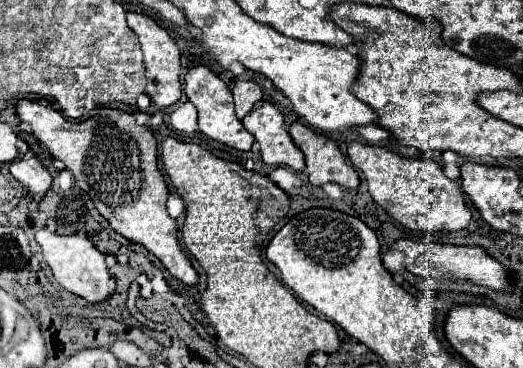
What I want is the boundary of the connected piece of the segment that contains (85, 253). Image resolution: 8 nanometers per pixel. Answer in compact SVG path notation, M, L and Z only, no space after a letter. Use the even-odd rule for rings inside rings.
M39 230L35 234L35 240L41 244L45 262L53 270L55 280L69 292L85 298L87 302L101 302L109 298L109 270L105 266L105 256L93 246L93 242L85 236L73 234L73 236L59 236L47 230Z

